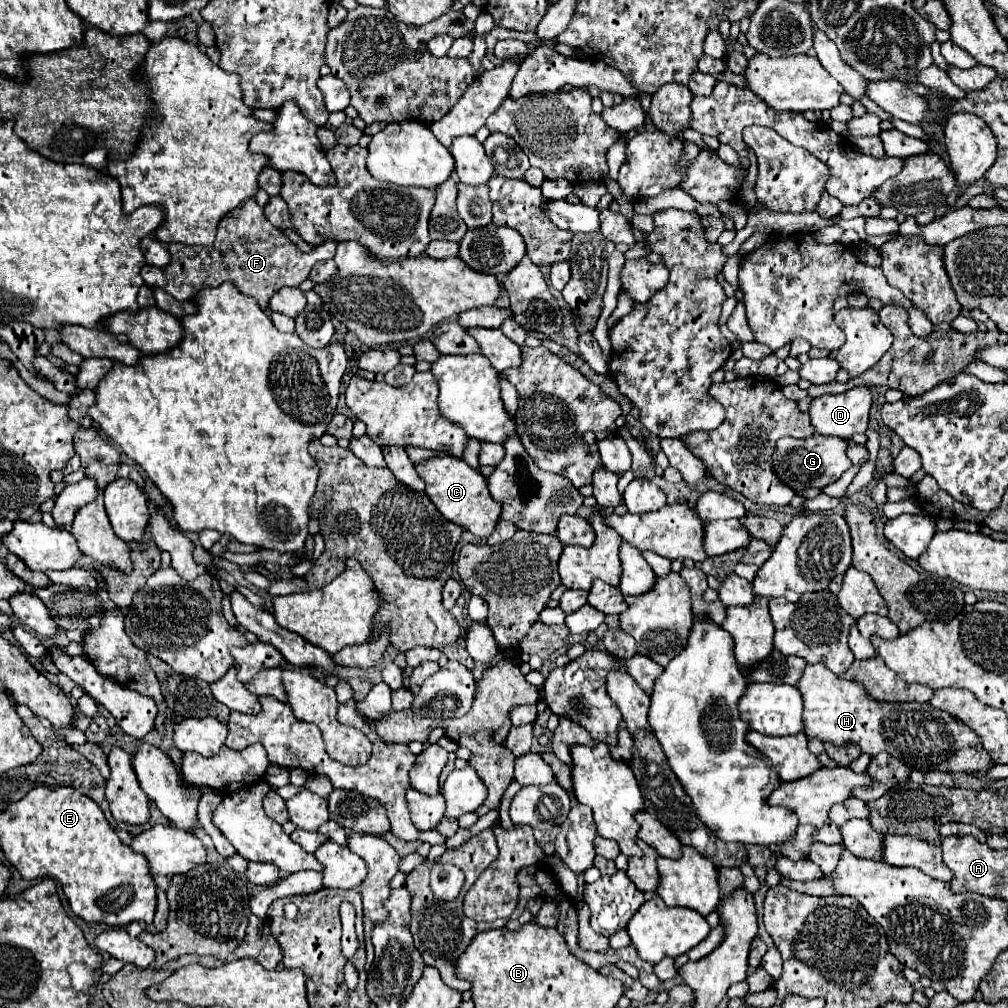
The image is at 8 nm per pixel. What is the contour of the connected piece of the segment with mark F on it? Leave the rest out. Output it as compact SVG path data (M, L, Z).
M246 202L242 210L234 210L230 218L224 218L218 224L218 236L212 248L200 246L184 246L184 244L170 244L172 262L164 268L144 266L142 278L152 288L162 288L176 300L194 300L202 288L218 286L222 282L234 282L234 286L246 294L256 298L262 310L268 308L268 300L286 286L300 286L310 268L320 260L330 260L336 254L336 244L332 240L322 242L316 250L302 254L294 242L288 240L282 232L278 232L264 216L264 210L258 202Z

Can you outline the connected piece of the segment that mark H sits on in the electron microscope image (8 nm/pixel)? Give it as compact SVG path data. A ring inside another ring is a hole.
M808 664L796 686L804 700L804 734L808 738L820 738L836 746L856 744L868 756L888 752L910 770L924 774L938 770L948 774L986 774L994 768L978 734L930 702L880 702L866 694L864 684L842 680L822 664Z

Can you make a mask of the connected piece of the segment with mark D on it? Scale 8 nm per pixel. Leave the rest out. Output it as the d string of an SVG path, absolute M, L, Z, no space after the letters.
M852 388L844 394L814 398L808 414L818 434L852 438L854 434L866 434L870 406L870 388Z

